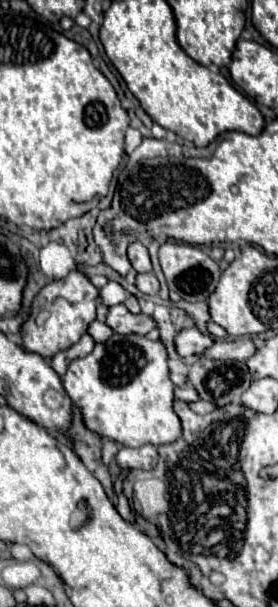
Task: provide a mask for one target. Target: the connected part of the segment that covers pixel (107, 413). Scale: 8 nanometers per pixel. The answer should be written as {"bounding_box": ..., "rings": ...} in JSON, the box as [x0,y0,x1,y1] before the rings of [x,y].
{"bounding_box":[62,334,180,446],"rings":[[[114,334],[106,344],[96,344],[90,356],[72,360],[62,384],[82,412],[88,430],[122,446],[160,446],[180,438],[180,420],[172,410],[174,384],[168,378],[166,360],[160,340]]]}

